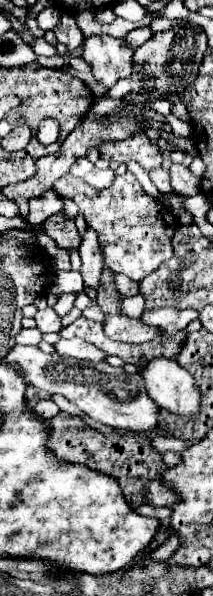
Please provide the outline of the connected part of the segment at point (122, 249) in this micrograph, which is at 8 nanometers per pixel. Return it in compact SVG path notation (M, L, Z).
M126 171L116 177L108 189L96 191L84 181L76 181L70 173L56 181L54 191L66 199L72 199L78 205L78 211L84 215L88 227L98 233L98 241L104 255L104 267L112 273L122 273L132 281L142 281L148 273L156 271L164 261L172 257L172 233L176 231L176 219L172 211L144 193L136 177Z

